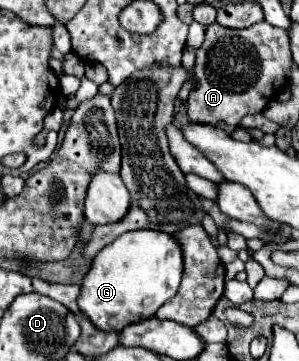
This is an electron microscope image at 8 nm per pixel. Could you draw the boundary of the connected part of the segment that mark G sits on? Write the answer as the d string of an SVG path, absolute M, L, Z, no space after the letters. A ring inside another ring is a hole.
M130 231L120 235L116 241L112 241L110 245L106 245L102 251L96 253L90 271L84 275L80 285L78 307L100 331L120 333L126 325L154 317L156 309L162 307L166 301L170 301L170 297L174 297L174 293L178 291L180 277L182 277L182 251L178 249L178 243L174 243L172 235L158 231Z

